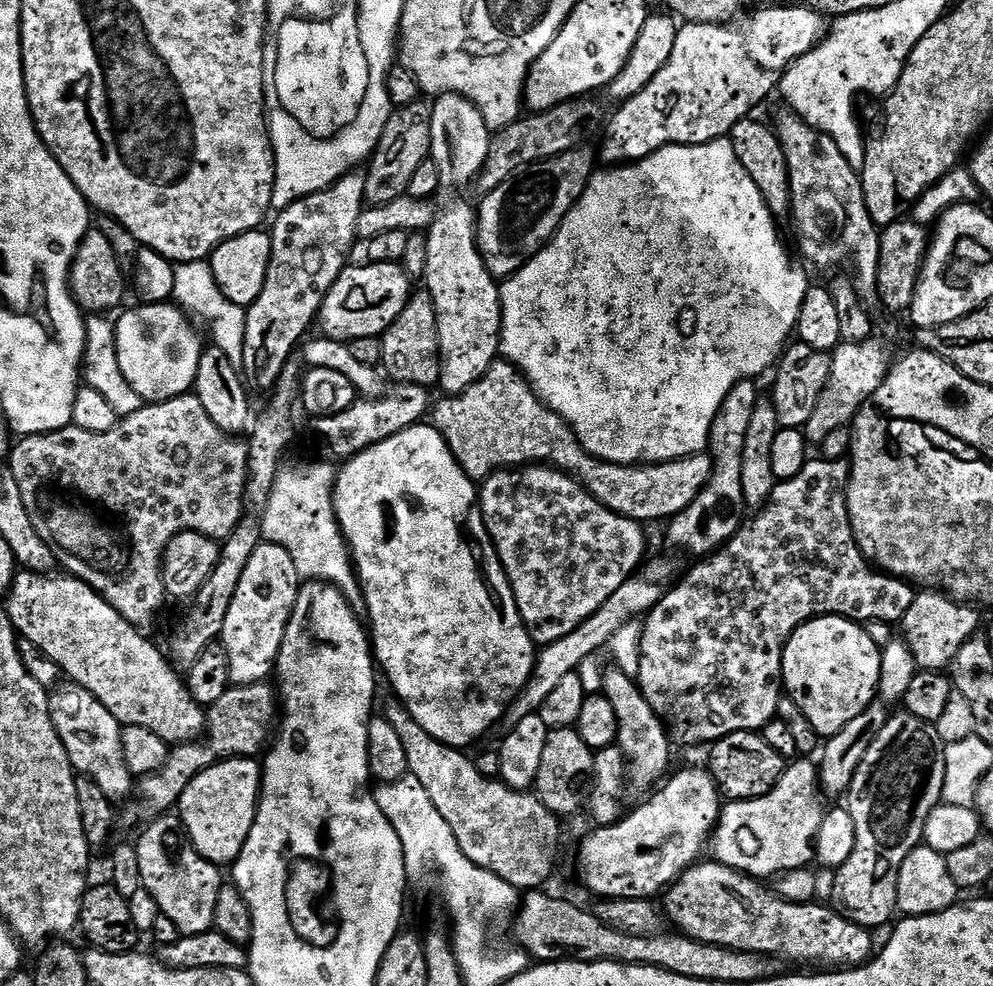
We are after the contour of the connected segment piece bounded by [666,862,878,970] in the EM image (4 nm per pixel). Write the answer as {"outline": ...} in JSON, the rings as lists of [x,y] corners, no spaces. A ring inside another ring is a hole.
{"outline":[[[697,862],[692,865],[691,868],[685,870],[680,876],[680,879],[672,885],[670,891],[667,893],[668,896],[668,912],[666,908],[666,916],[673,920],[677,924],[679,931],[692,937],[694,940],[700,940],[703,944],[713,944],[719,948],[729,948],[735,952],[750,952],[753,956],[759,956],[761,958],[767,958],[767,956],[781,956],[784,960],[797,960],[800,964],[820,964],[816,966],[823,966],[828,970],[851,970],[854,968],[861,967],[868,963],[869,960],[873,959],[874,953],[878,948],[878,940],[871,936],[867,927],[861,926],[849,920],[847,915],[841,914],[839,911],[831,912],[828,908],[819,908],[818,903],[812,902],[808,905],[796,904],[794,901],[781,899],[771,891],[765,890],[760,892],[760,888],[755,879],[745,878],[741,873],[737,872],[735,868],[727,868],[725,864],[719,862],[711,862],[712,864],[704,864],[705,862]]]}

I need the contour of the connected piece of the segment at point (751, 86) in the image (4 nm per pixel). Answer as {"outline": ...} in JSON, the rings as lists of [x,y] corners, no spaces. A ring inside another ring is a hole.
{"outline":[[[685,23],[684,29],[672,40],[672,53],[666,56],[664,65],[646,87],[634,98],[623,101],[608,124],[608,144],[624,158],[632,158],[649,147],[652,136],[648,132],[636,133],[643,120],[656,120],[656,136],[660,142],[670,144],[698,144],[705,140],[723,137],[730,125],[745,115],[756,100],[773,95],[777,91],[781,73],[767,72],[750,54],[746,54],[746,42],[742,42],[739,31],[730,26]]]}

